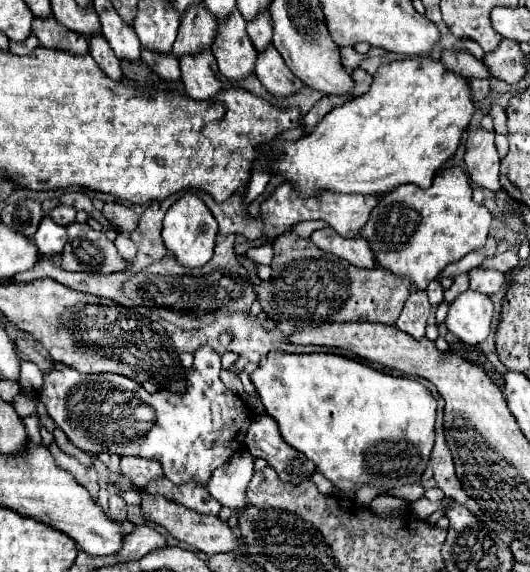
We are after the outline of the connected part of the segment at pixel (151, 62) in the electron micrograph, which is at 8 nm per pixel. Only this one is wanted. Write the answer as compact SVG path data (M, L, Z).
M143 50L141 58L161 78L165 78L165 80L181 80L181 70L179 70L177 60L173 60L173 54L169 54L169 56L157 56L155 52L145 52Z

